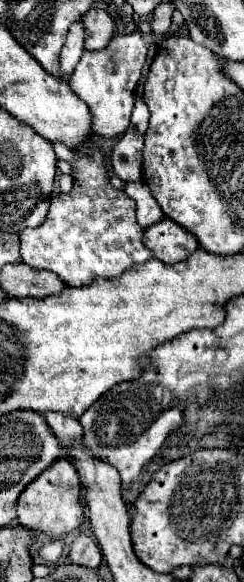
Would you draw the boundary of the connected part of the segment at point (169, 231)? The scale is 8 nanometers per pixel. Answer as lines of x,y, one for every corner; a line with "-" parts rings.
162,218
154,226
144,230
144,246
164,264
176,264
186,260
194,250
198,250
196,238
188,234
182,226
176,226
170,218

